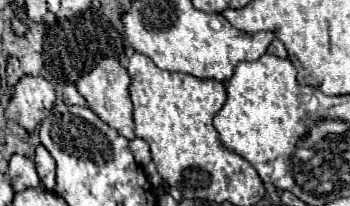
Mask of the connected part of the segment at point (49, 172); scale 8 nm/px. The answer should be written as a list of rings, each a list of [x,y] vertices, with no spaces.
[[[39,144],[35,148],[35,164],[37,164],[41,184],[47,190],[53,190],[53,186],[55,186],[55,160],[53,160],[53,156],[49,154],[49,150],[43,144]]]

